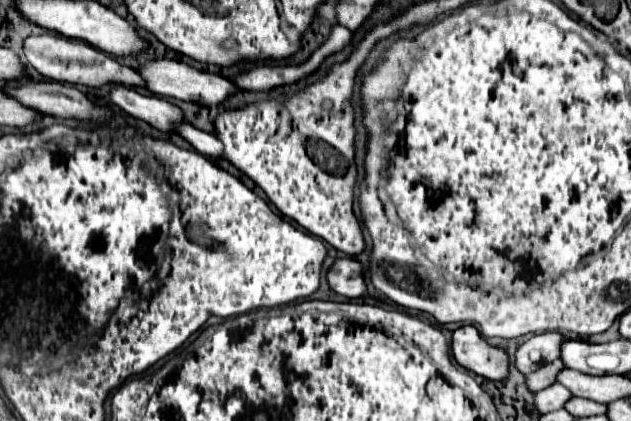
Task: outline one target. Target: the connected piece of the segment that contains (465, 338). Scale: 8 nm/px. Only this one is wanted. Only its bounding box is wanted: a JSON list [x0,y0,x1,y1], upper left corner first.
[452,326,509,380]

